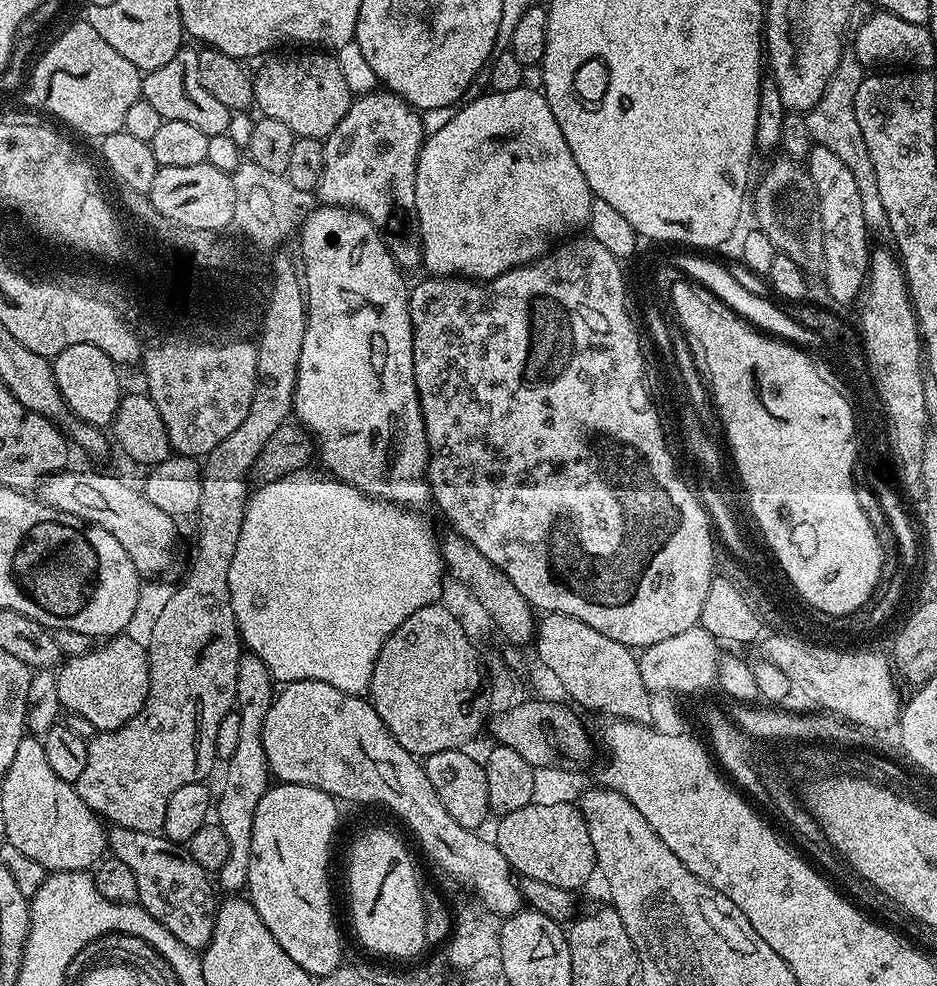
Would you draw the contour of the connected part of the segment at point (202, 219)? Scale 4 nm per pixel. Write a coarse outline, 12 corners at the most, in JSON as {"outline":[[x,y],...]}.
{"outline":[[207,162],[157,167],[147,193],[182,226],[236,219],[231,175]]}

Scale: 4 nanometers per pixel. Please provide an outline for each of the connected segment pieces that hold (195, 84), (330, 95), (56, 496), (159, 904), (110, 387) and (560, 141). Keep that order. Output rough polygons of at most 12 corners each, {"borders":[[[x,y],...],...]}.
{"borders":[[[198,51],[143,77],[164,120],[223,136],[232,112],[202,86]],[[269,55],[255,107],[323,141],[354,94],[335,55]],[[104,472],[45,476],[38,499],[114,534],[141,577],[176,560],[177,517]],[[109,827],[136,900],[182,942],[210,942],[208,869],[160,832]],[[98,346],[62,350],[52,365],[69,413],[111,425],[122,389]],[[543,91],[420,147],[422,264],[493,280],[588,223]]]}

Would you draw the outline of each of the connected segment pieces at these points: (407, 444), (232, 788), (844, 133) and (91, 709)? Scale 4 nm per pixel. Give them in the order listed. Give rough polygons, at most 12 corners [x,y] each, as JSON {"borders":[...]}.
{"borders":[[[362,212],[300,230],[292,399],[325,473],[431,501],[410,284]],[[241,655],[238,747],[214,800],[228,894],[248,886],[254,810],[270,787],[262,726],[274,681]],[[845,49],[805,113],[815,145],[850,169],[871,235],[889,220],[854,112],[866,68]],[[113,636],[56,672],[61,709],[113,732],[148,697],[141,641]]]}

